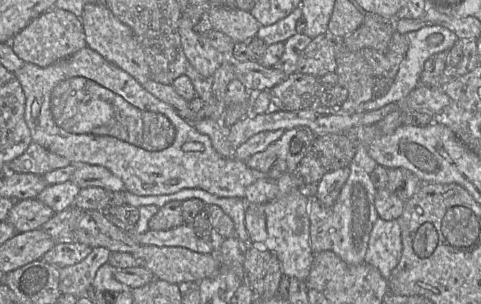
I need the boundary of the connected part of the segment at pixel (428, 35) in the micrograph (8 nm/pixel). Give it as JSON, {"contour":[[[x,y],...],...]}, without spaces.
{"contour":[[[438,25],[422,27],[417,31],[407,33],[406,37],[409,40],[409,48],[389,91],[384,96],[374,98],[361,104],[349,104],[346,108],[357,112],[367,112],[380,109],[390,103],[401,101],[420,85],[421,74],[426,60],[436,53],[442,51],[449,52],[455,43],[460,40],[454,32]]]}

